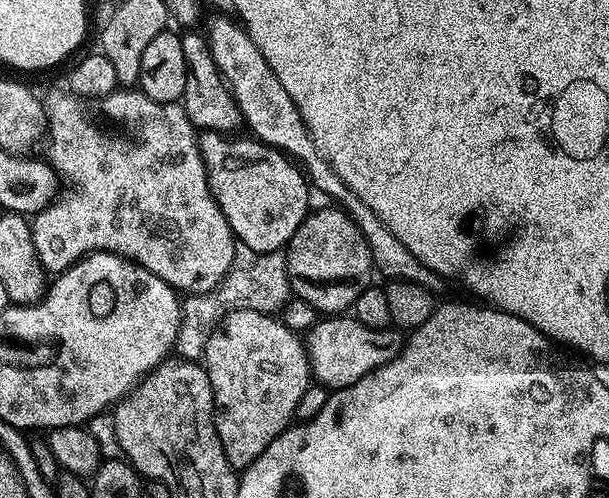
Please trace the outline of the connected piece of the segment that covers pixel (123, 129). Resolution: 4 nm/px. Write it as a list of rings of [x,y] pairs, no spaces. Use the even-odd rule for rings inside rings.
[[[122,87],[103,97],[78,97],[77,94],[69,91],[54,93],[50,98],[45,98],[44,108],[44,133],[50,136],[48,165],[56,174],[60,188],[53,200],[43,206],[38,213],[33,214],[32,217],[30,235],[34,240],[34,255],[37,264],[47,274],[57,275],[64,272],[68,266],[76,264],[81,257],[86,257],[89,253],[116,253],[118,256],[127,257],[130,261],[135,261],[140,267],[152,271],[152,275],[164,279],[164,283],[168,283],[179,294],[213,294],[213,289],[215,292],[221,286],[222,280],[226,278],[226,272],[232,267],[236,238],[234,232],[228,227],[228,219],[224,215],[224,211],[220,211],[220,207],[210,190],[206,164],[198,146],[199,130],[195,129],[193,123],[190,122],[186,110],[182,108],[181,104],[173,101],[168,103],[153,101],[140,91],[135,91],[130,87]]]

